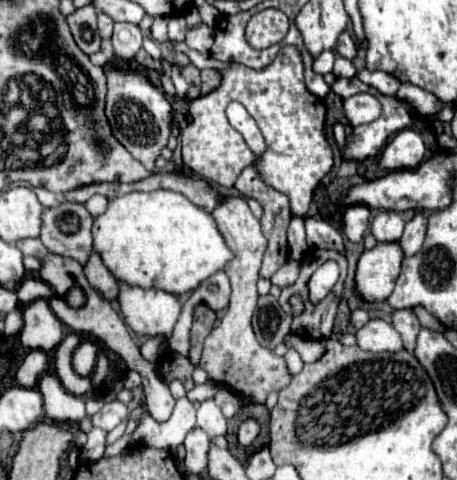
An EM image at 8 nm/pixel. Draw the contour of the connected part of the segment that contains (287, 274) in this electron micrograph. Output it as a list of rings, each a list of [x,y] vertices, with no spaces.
[[[287,260],[285,266],[281,266],[281,270],[277,270],[271,276],[271,282],[279,288],[287,288],[297,280],[297,276],[299,276],[299,264],[295,260]]]

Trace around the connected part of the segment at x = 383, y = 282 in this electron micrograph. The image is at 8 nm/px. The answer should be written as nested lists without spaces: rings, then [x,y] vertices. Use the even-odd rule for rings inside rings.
[[[377,242],[373,250],[365,250],[357,264],[355,288],[367,302],[385,300],[399,276],[403,262],[399,242]]]

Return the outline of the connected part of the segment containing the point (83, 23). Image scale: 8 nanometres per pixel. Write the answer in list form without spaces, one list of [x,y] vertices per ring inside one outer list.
[[[83,6],[67,16],[67,24],[77,46],[85,54],[95,54],[101,48],[101,36],[97,32],[97,10],[93,6]]]

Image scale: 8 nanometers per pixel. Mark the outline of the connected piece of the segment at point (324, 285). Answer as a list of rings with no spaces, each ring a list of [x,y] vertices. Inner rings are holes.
[[[327,260],[325,264],[321,264],[313,276],[309,278],[307,282],[307,288],[309,288],[309,300],[313,304],[321,302],[335,286],[335,282],[339,280],[339,266],[333,262],[333,260]]]

